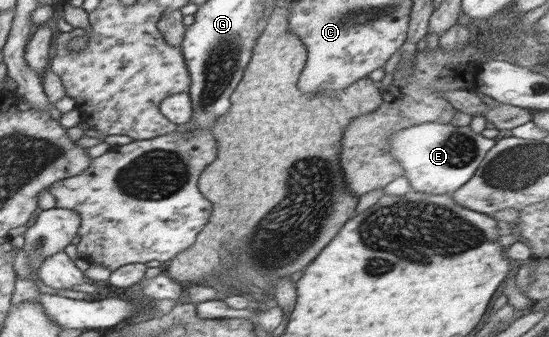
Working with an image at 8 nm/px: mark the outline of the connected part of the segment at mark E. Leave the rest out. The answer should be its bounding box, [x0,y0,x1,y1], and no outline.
[389,122,495,195]

